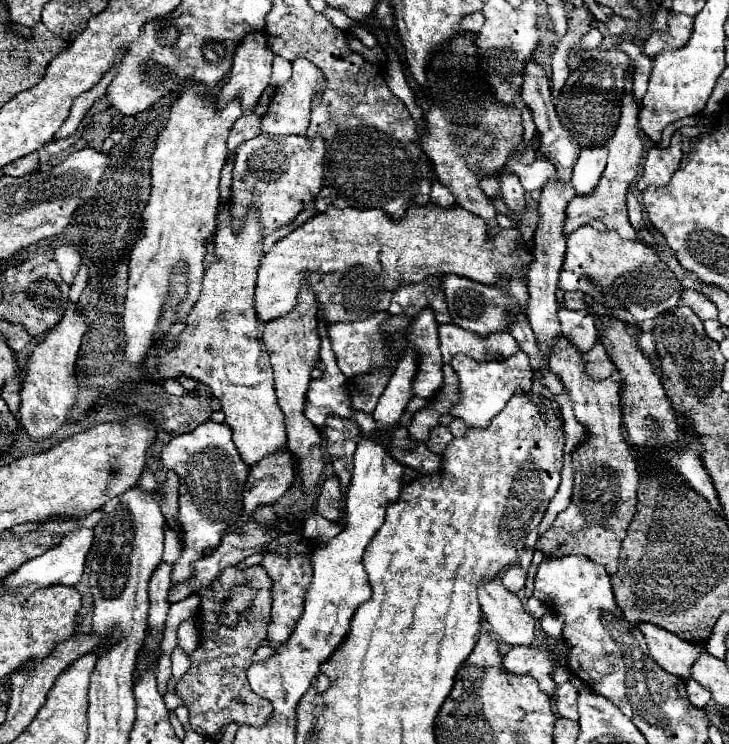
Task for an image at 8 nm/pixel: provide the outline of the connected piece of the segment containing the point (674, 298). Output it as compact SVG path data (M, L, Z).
M590 225L568 235L566 261L558 287L562 291L582 291L612 309L626 309L636 323L654 319L662 311L678 305L682 293L676 275L660 261L654 247L648 247L648 243L638 239L622 239L616 231L598 233Z

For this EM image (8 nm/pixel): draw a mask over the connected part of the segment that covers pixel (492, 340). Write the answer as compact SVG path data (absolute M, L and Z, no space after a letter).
M440 325L438 327L440 335L440 349L444 363L450 363L450 359L458 353L466 353L474 359L498 359L498 357L510 357L516 353L520 347L516 339L504 331L504 333L494 333L488 339L482 339L470 331L460 329L458 325Z

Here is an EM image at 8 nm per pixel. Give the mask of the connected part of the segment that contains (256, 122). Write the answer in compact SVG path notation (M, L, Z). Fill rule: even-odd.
M250 113L250 115L242 115L234 127L232 127L228 138L228 155L232 154L240 143L260 135L260 117L256 113Z

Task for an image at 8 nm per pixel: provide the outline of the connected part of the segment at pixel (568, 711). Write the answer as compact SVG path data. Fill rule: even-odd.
M570 681L562 683L558 687L558 699L556 699L556 711L558 711L558 715L576 721L578 719L576 699L578 699L578 693L576 693L576 689L572 689L572 683Z

